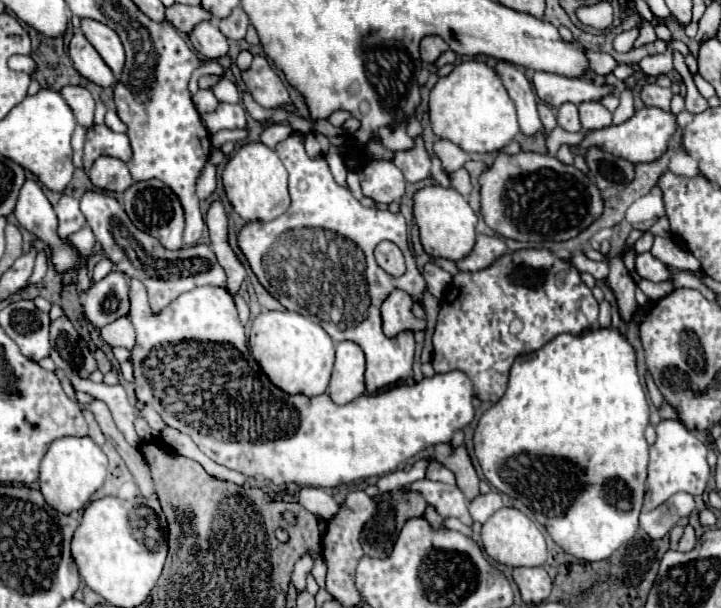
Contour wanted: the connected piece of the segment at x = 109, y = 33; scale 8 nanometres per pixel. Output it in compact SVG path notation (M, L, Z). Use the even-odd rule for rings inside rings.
M83 19L81 29L83 29L85 37L89 37L89 41L93 41L93 47L97 49L97 53L101 53L101 59L109 65L109 69L113 69L115 79L119 79L123 63L125 63L125 51L123 51L123 45L121 45L117 33L113 29L109 29L107 25L93 21L93 19Z

